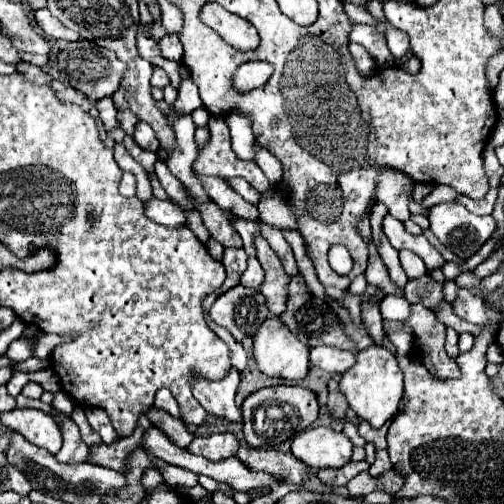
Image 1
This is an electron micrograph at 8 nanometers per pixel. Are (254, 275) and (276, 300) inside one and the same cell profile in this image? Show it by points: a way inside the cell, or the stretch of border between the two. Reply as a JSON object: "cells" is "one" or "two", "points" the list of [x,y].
{"cells":"two","points":[[257,256],[260,265],[262,265],[265,271],[265,279],[262,283],[262,286],[259,289]]}

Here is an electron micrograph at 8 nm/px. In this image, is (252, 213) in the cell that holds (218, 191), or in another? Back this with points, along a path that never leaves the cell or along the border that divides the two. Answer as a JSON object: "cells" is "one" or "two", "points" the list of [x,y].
{"cells":"one","points":[[237,200]]}

